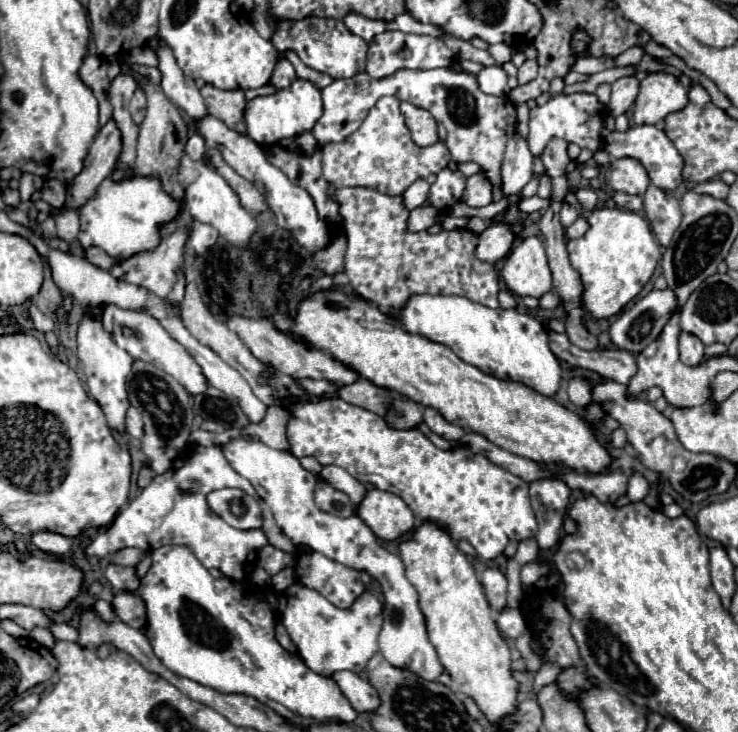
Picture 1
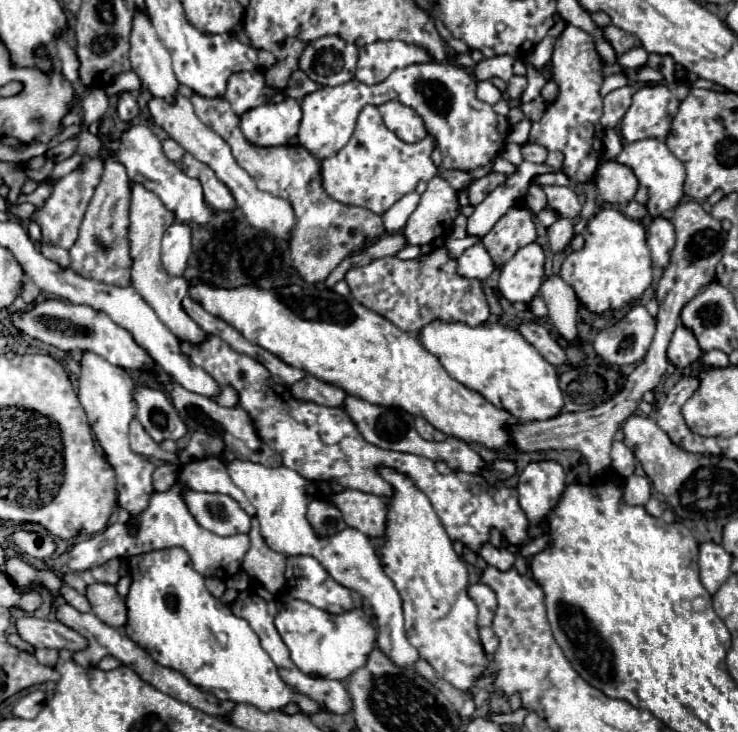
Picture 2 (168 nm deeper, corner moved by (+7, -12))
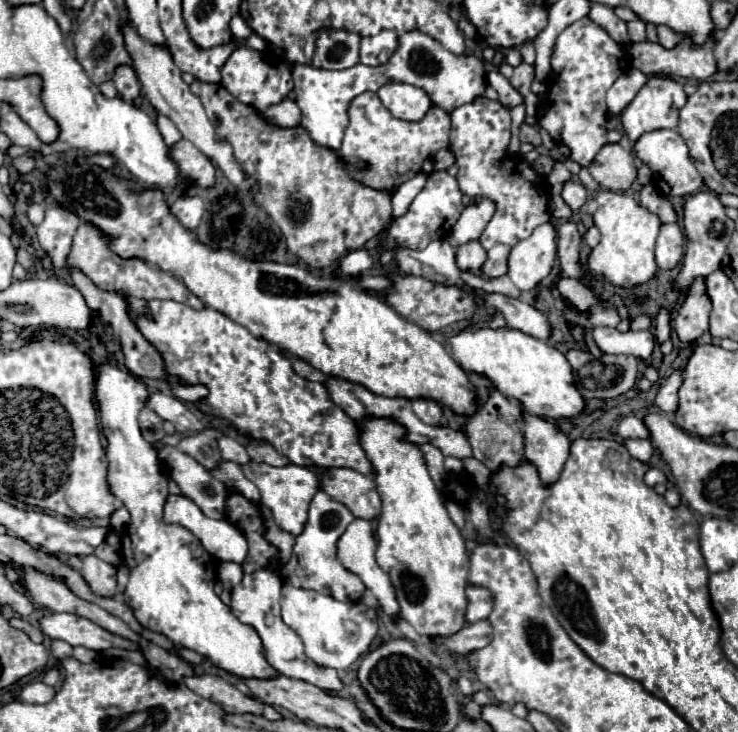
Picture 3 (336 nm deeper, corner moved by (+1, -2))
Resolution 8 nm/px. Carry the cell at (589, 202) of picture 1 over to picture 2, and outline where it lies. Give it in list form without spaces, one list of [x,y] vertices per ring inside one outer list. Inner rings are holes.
[[[543,186],[549,206],[553,206],[563,218],[577,218],[581,214],[581,202],[571,188],[565,186]]]

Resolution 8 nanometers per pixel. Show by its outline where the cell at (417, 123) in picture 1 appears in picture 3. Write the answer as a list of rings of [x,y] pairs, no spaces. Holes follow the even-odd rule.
[[[389,82],[377,90],[385,108],[401,120],[417,122],[431,108],[431,100],[425,90],[417,86],[409,86],[405,82]]]

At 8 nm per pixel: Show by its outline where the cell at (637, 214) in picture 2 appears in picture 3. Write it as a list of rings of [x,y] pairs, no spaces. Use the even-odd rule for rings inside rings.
[[[653,184],[643,186],[643,190],[639,194],[639,200],[641,200],[641,206],[645,206],[651,212],[655,212],[661,218],[663,224],[677,222],[677,212],[675,212],[673,204],[663,194],[659,194],[659,190]]]

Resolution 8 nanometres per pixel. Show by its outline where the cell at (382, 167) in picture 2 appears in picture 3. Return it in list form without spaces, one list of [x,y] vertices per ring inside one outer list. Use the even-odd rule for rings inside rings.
[[[365,92],[353,98],[353,102],[349,104],[349,126],[343,136],[343,146],[337,150],[337,154],[349,162],[363,160],[369,164],[367,170],[355,170],[349,172],[349,176],[375,190],[393,192],[403,182],[421,172],[423,160],[433,158],[441,148],[449,146],[449,128],[451,118],[439,106],[431,106],[427,116],[419,122],[405,122],[393,118],[375,92]]]

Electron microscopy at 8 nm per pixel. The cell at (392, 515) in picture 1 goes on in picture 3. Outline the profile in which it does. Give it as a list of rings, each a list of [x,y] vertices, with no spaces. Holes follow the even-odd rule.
[[[327,468],[321,474],[321,488],[337,502],[345,502],[357,518],[371,520],[381,512],[381,500],[373,476],[363,476],[351,468]]]

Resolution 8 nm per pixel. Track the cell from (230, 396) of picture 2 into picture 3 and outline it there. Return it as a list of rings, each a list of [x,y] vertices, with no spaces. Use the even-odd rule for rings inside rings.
[[[174,385],[172,392],[181,401],[185,403],[194,403],[207,394],[207,388],[205,388],[205,386]]]

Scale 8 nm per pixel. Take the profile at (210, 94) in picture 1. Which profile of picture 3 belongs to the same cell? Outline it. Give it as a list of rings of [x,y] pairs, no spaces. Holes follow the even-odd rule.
[[[195,80],[191,84],[191,92],[199,96],[199,100],[203,102],[207,118],[215,128],[215,136],[231,144],[233,156],[239,162],[241,170],[245,172],[247,178],[255,180],[251,192],[255,204],[273,218],[273,222],[281,228],[285,236],[289,252],[299,256],[305,264],[309,264],[311,268],[327,268],[337,260],[341,260],[347,252],[359,250],[365,242],[369,242],[371,238],[379,236],[383,230],[389,228],[393,220],[391,194],[385,190],[373,190],[369,186],[361,186],[361,182],[349,178],[337,154],[325,146],[317,146],[309,138],[305,128],[301,126],[279,128],[265,122],[265,116],[261,112],[237,102],[237,98],[233,98],[221,84],[207,84]]]

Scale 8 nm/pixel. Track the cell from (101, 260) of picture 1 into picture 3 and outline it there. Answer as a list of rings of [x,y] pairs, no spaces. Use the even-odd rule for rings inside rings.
[[[81,222],[75,238],[73,238],[73,248],[71,248],[71,254],[67,256],[67,270],[71,268],[77,268],[81,270],[87,278],[93,280],[93,284],[101,290],[109,290],[109,292],[117,292],[121,296],[129,294],[129,296],[135,296],[135,298],[145,298],[145,300],[153,300],[153,298],[167,298],[167,300],[175,300],[175,302],[183,302],[191,308],[203,308],[205,304],[195,296],[191,294],[185,284],[171,276],[171,274],[165,274],[161,272],[157,266],[151,266],[143,260],[123,260],[119,258],[115,252],[109,250],[109,244],[107,240],[101,236],[101,232],[87,224],[87,222]]]

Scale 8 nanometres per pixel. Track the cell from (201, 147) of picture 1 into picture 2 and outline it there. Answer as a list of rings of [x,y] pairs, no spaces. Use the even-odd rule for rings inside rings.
[[[163,140],[163,152],[167,154],[167,158],[169,160],[173,160],[173,162],[181,162],[183,160],[183,156],[185,156],[185,150],[175,142],[175,140]]]

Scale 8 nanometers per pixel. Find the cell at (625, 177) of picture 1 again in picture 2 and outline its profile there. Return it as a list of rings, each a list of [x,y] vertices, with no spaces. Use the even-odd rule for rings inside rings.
[[[609,160],[597,170],[597,190],[601,198],[609,204],[627,204],[633,200],[635,192],[639,188],[639,182],[635,180],[635,174],[631,168]]]

